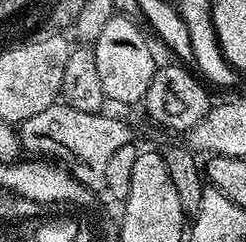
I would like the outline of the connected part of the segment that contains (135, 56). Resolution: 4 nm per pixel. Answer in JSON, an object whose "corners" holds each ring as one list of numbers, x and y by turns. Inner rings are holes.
{"corners":[[112,16,93,44,104,96,123,106,142,103,145,92,149,92,149,80,153,80,157,69,157,61,150,52,149,38,139,31,138,25,140,23,134,17]]}

